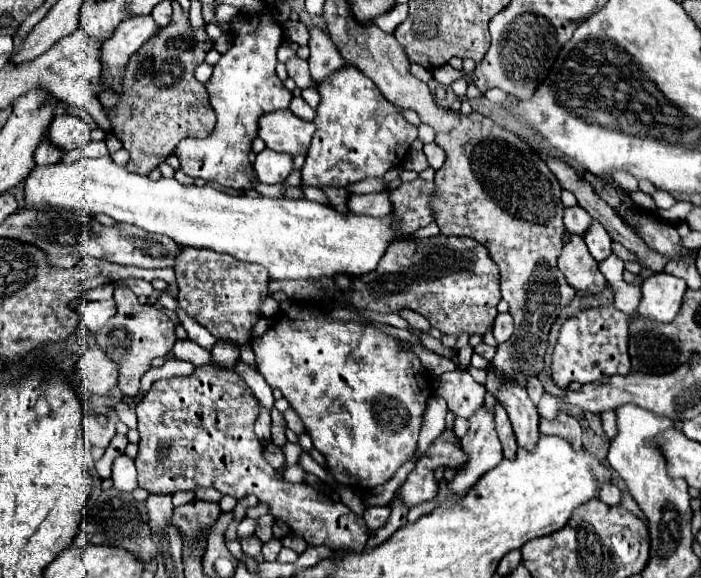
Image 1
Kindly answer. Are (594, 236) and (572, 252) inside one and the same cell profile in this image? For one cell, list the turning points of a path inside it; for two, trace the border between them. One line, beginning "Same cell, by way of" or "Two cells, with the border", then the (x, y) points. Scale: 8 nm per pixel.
Two cells, with the border (582, 236), (584, 242), (587, 244), (589, 253), (591, 253), (591, 255), (596, 259), (596, 262), (598, 262)

